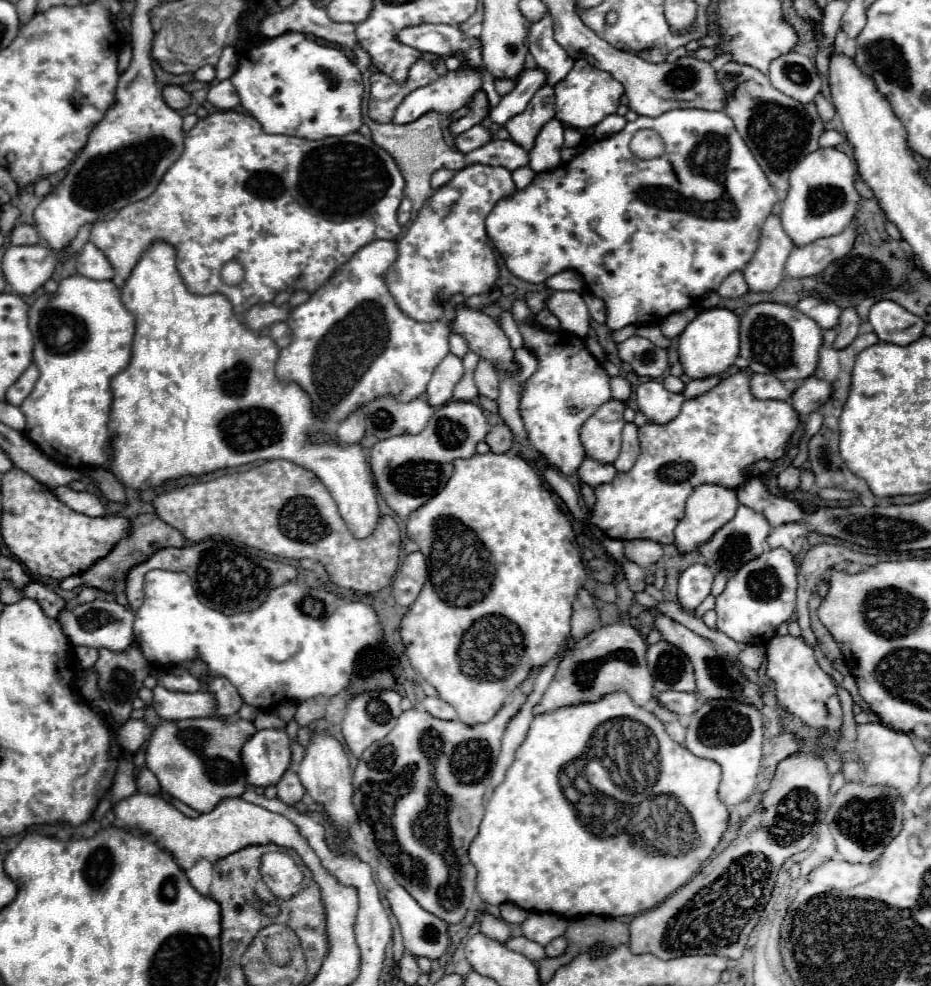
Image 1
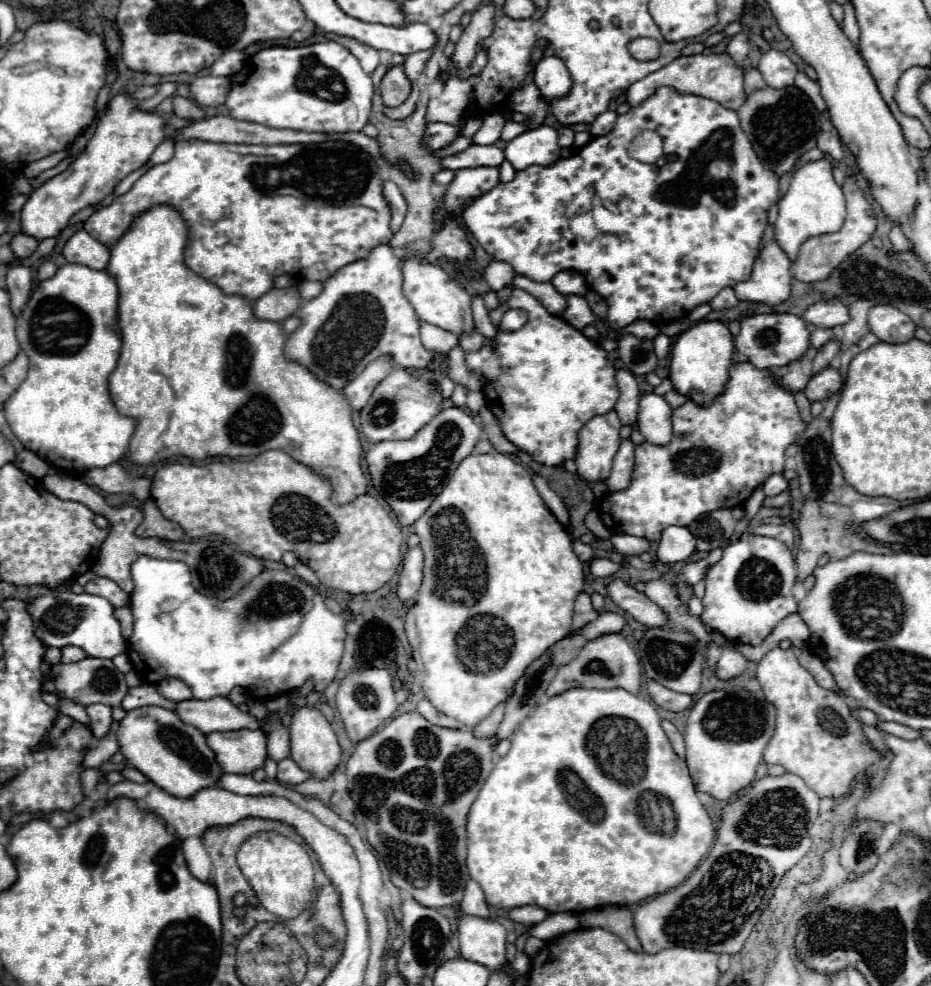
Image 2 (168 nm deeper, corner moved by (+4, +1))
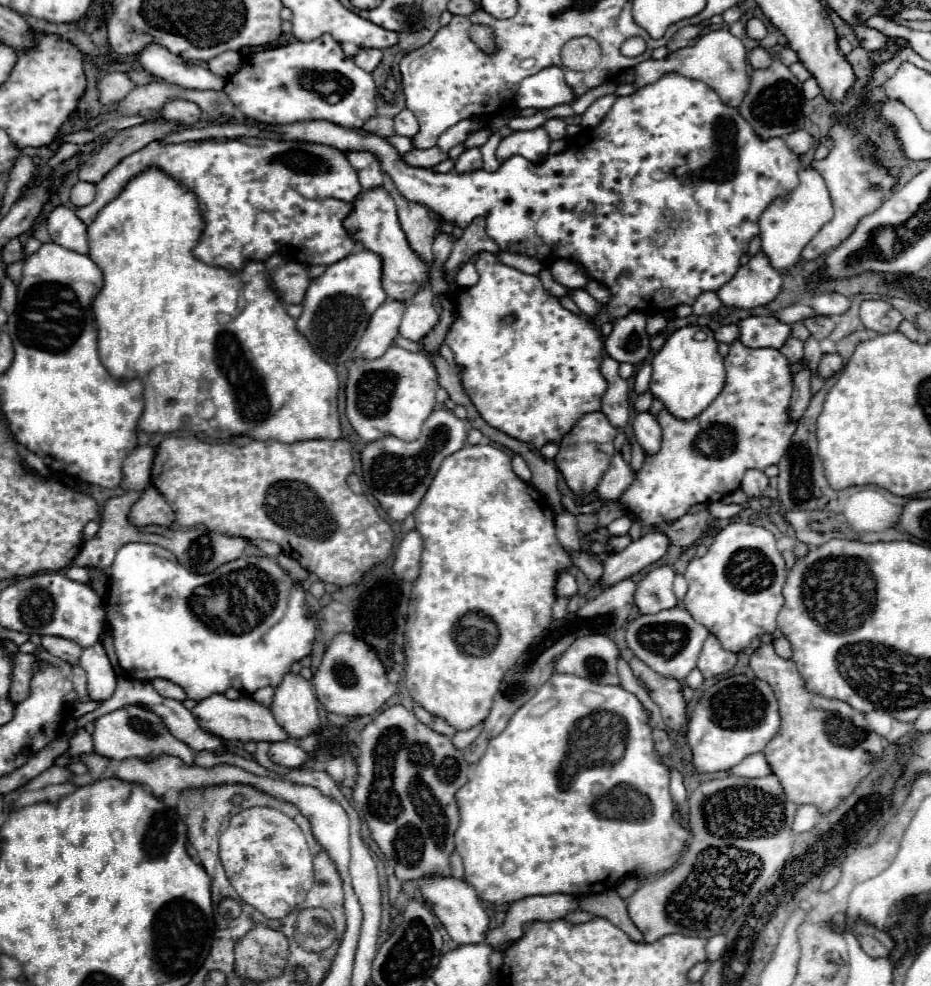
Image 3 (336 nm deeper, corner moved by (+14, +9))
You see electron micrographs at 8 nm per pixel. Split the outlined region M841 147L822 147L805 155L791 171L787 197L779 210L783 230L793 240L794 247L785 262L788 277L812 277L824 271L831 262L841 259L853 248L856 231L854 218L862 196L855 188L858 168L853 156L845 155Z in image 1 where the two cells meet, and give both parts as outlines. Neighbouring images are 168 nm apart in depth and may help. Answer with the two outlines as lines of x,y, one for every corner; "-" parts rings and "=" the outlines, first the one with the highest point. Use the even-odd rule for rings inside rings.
822,147
811,154
805,155
797,165
794,171
791,171
789,179
789,190
787,197
781,202
779,210
783,230
787,232
789,238
793,240
794,246
808,245
822,237
832,237
843,232
847,226
853,225
854,218
859,209
859,202
862,196
855,188
855,182
858,180
858,168
853,156
845,155
841,147
=
850,225
838,235
822,237
808,245
794,246
785,262
784,274
794,278
815,276
831,262
847,255
855,239
856,231

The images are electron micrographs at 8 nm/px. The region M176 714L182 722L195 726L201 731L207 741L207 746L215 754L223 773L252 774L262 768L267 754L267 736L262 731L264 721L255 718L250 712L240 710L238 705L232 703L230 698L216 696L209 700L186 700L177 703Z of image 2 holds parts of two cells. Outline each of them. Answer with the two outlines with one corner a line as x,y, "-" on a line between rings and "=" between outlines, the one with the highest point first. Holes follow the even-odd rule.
216,696
209,700
186,700
177,703
176,714
182,722
195,726
203,735
210,732
262,730
264,721
240,710
230,698
=
262,730
210,732
204,736
223,773
252,774
268,757
267,736

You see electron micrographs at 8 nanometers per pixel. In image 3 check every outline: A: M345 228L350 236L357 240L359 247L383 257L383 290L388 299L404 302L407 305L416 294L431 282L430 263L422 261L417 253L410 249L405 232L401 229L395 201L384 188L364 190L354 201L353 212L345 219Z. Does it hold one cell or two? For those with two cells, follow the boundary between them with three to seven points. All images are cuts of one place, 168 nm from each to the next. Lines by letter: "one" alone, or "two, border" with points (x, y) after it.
A: one

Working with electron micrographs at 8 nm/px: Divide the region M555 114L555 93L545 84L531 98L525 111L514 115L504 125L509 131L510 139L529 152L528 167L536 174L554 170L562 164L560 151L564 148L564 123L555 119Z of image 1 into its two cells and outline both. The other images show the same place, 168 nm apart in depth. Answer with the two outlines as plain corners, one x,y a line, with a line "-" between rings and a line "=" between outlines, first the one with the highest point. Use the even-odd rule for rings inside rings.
545,84
531,98
525,111
514,115
504,126
510,139
529,152
534,149
535,138
541,129
555,118
555,114
555,93
=
551,119
535,138
534,149
529,151
528,167
536,174
554,170
562,164
561,153
564,148
564,123

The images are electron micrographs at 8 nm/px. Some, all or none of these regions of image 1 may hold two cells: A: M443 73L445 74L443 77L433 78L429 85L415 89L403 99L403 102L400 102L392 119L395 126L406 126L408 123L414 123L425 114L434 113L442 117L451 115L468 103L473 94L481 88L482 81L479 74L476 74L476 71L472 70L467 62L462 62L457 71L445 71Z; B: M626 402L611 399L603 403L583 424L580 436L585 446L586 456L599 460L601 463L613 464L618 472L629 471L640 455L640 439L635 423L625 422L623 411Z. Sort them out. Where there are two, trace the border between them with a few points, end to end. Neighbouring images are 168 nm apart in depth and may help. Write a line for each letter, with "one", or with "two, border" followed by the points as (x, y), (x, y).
A: one
B: two, border (625, 422), (621, 432), (621, 446), (613, 463)

